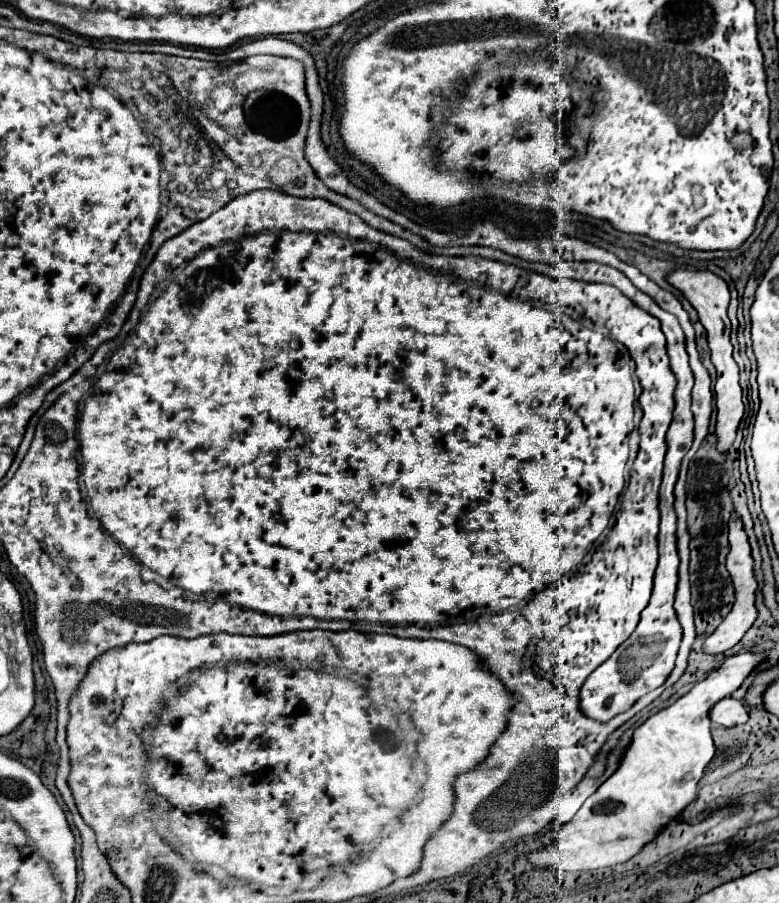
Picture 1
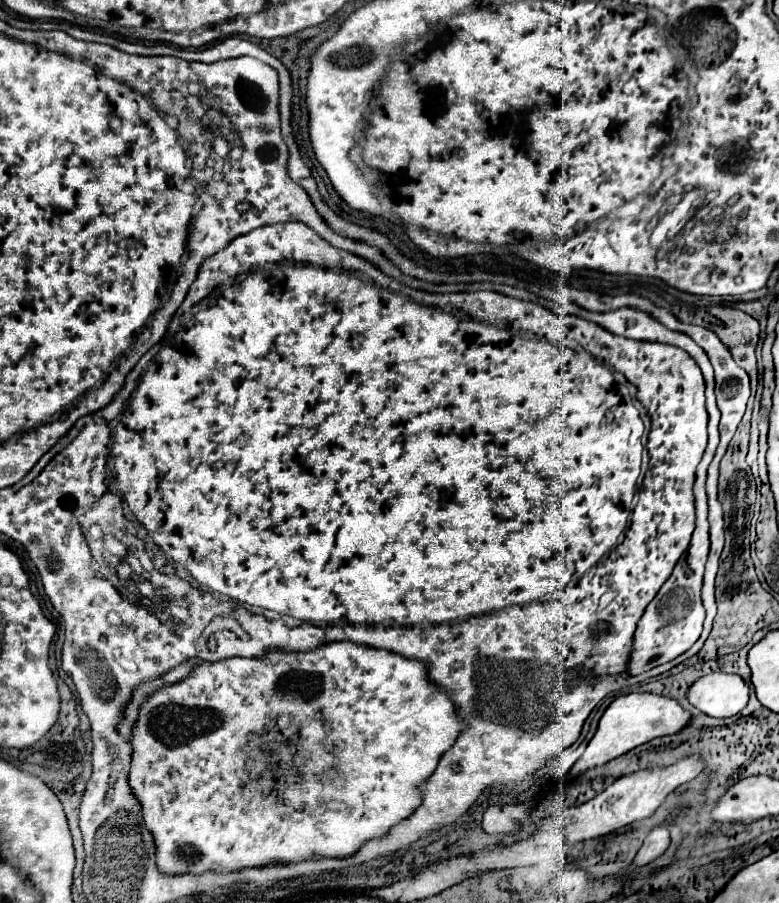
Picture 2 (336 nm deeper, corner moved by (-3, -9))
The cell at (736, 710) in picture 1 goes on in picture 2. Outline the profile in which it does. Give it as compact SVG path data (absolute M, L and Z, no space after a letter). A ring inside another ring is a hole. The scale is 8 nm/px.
M714 672L702 676L690 688L688 700L694 708L712 718L732 718L748 706L750 694L746 682L740 676Z

